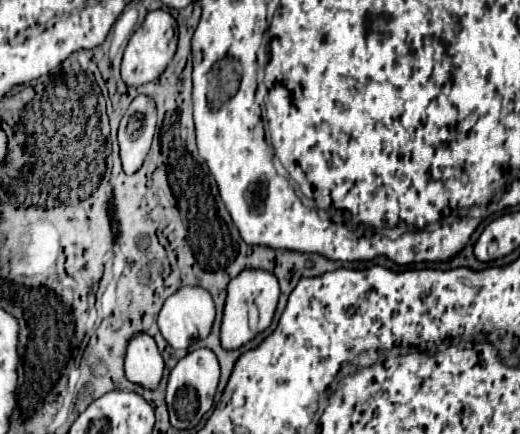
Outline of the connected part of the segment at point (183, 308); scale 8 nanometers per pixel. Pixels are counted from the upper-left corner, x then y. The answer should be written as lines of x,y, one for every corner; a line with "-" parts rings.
185,286
165,300
159,312
159,330
171,348
187,350
195,340
209,336
213,328
213,320
215,320
215,304
213,304
211,294
199,286
195,288

